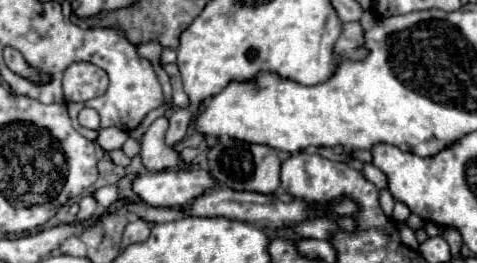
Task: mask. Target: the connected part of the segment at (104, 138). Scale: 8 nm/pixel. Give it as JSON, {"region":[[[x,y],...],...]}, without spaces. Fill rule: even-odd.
{"region":[[[101,128],[97,144],[105,152],[111,152],[111,150],[121,150],[123,144],[127,142],[127,138],[129,138],[129,134],[125,130],[119,130],[119,128]]]}

